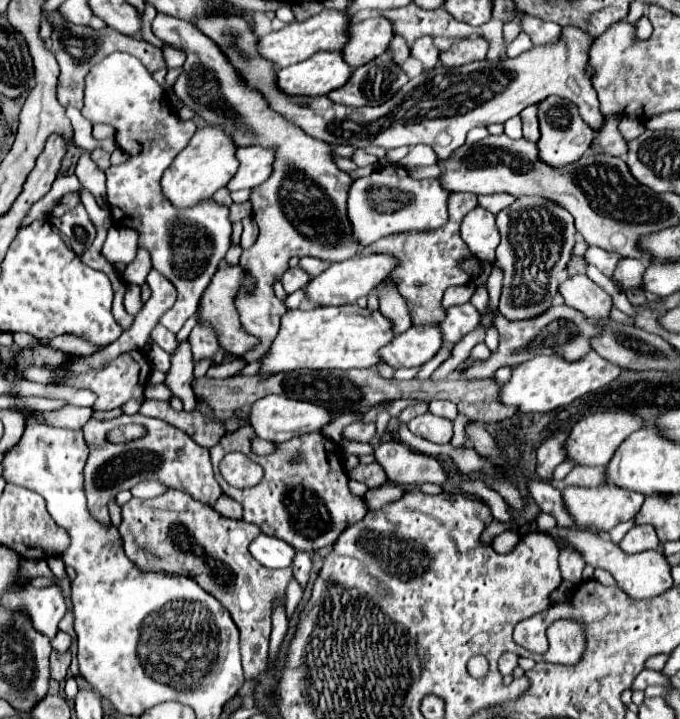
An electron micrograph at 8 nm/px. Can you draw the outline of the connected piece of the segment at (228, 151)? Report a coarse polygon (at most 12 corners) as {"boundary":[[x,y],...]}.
{"boundary":[[202,126],[164,172],[174,206],[194,206],[238,170],[236,144]]}

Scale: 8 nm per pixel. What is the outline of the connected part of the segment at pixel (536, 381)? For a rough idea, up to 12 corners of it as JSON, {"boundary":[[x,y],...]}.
{"boundary":[[596,352],[536,356],[514,368],[500,400],[550,412],[608,386],[622,368]]}

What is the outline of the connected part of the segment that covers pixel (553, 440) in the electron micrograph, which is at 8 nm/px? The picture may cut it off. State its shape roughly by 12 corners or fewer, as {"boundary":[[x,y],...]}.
{"boundary":[[568,432],[546,438],[538,448],[538,476],[552,478],[564,462]]}

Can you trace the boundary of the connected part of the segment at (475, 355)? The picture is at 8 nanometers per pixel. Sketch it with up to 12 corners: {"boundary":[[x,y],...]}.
{"boundary":[[484,342],[472,349],[468,360],[455,370],[461,375],[475,360],[484,361],[491,352]]}

